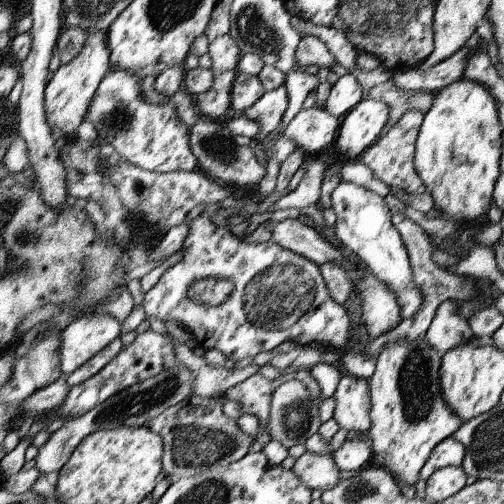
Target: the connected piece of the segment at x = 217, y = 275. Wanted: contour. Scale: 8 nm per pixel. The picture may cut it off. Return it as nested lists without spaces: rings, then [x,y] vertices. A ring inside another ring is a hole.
[[[205,214],[199,215],[190,224],[182,248],[185,250],[182,260],[168,268],[154,288],[145,294],[142,308],[146,317],[150,318],[149,322],[155,318],[163,323],[175,320],[189,331],[198,347],[205,352],[215,348],[234,363],[272,351],[284,342],[295,342],[297,345],[312,343],[333,349],[341,349],[348,344],[352,334],[348,312],[330,297],[318,265],[281,248],[272,239],[263,244],[246,242],[245,238],[238,238],[223,225],[216,226]],[[205,279],[227,279],[233,283],[233,292],[221,306],[204,305],[191,297],[193,285]]]

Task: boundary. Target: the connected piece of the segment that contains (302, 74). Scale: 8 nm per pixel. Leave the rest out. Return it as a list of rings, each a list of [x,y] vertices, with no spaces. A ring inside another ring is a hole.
[[[294,70],[285,75],[285,83],[288,92],[288,108],[281,119],[282,124],[280,128],[279,138],[283,135],[284,130],[292,121],[292,118],[302,110],[302,104],[306,99],[308,93],[313,91],[318,84],[317,74],[308,74],[304,70]]]

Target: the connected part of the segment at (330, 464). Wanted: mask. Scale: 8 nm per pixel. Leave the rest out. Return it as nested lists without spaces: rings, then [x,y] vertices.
[[[306,451],[296,460],[291,470],[310,491],[328,491],[341,482],[340,470],[336,467],[332,454],[318,455]]]

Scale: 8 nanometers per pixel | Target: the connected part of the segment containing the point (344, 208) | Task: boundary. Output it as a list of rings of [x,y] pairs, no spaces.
[[[341,181],[330,200],[336,213],[336,238],[348,252],[358,256],[359,262],[364,262],[365,276],[374,276],[389,287],[400,308],[402,320],[417,316],[424,298],[415,286],[408,252],[398,230],[392,225],[391,211],[385,198],[362,186]]]

